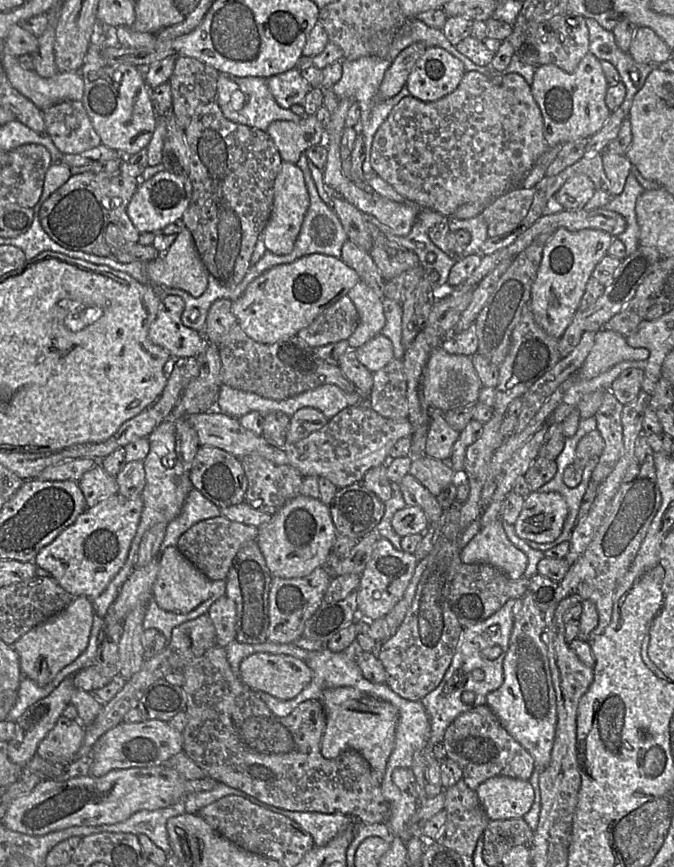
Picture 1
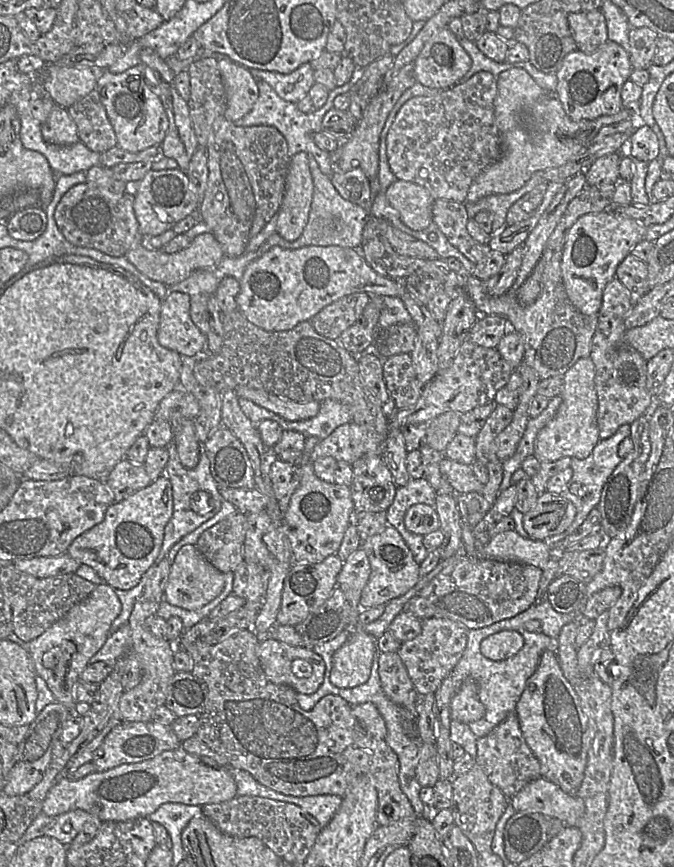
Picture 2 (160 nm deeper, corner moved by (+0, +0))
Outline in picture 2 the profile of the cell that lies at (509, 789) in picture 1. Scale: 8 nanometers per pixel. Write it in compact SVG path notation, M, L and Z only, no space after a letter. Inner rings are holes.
M539 777L509 798L515 812L540 813L558 818L568 827L576 827L585 813L585 805L577 796L568 795L556 784Z

